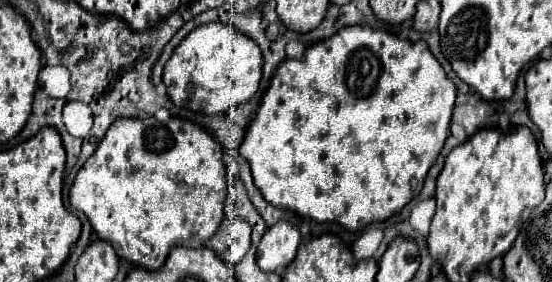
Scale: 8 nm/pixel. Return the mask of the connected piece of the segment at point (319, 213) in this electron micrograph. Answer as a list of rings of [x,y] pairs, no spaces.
[[[348,26],[336,32],[332,38],[322,40],[318,44],[312,44],[306,48],[302,58],[286,58],[280,68],[276,70],[268,92],[262,98],[262,104],[246,128],[244,142],[240,146],[240,154],[248,160],[254,184],[260,188],[264,200],[274,204],[276,208],[288,208],[294,210],[303,217],[308,217],[318,222],[338,222],[346,230],[360,230],[366,224],[372,222],[382,222],[390,218],[392,214],[400,212],[412,198],[414,198],[414,188],[416,192],[422,190],[424,178],[432,164],[436,162],[448,134],[450,134],[450,118],[454,110],[454,98],[456,98],[456,86],[452,80],[448,80],[444,68],[440,62],[432,56],[428,50],[426,42],[410,42],[402,40],[386,30],[372,30],[370,26]]]

